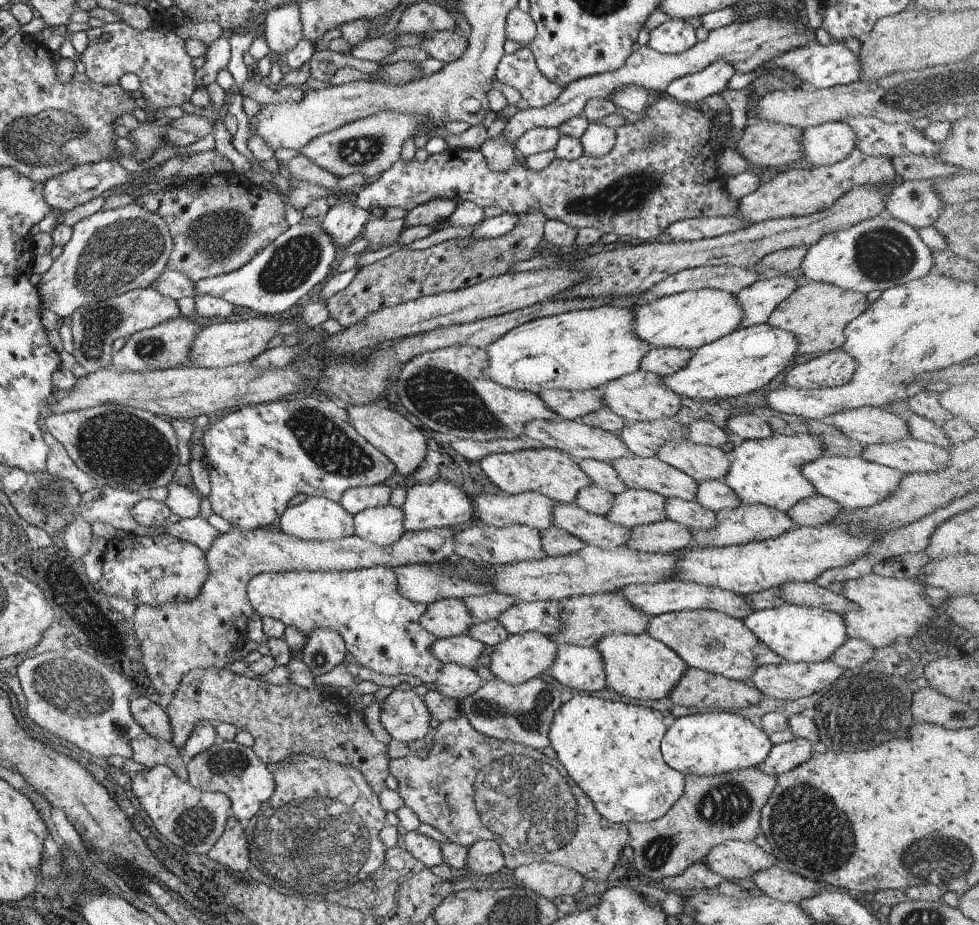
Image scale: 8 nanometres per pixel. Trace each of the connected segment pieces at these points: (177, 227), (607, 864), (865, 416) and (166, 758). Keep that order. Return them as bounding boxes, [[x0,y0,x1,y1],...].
[[155,175,290,283],[389,714,629,881],[826,407,910,446],[130,734,189,782]]

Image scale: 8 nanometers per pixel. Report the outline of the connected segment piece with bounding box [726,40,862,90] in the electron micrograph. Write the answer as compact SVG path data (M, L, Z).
M822 41L821 43L814 42L808 43L806 46L799 49L787 52L773 61L764 62L761 66L748 73L734 73L734 76L730 78L727 84L727 88L731 90L741 90L746 88L757 76L764 71L768 71L773 67L784 67L795 72L795 75L802 79L804 84L808 84L808 88L825 89L835 87L838 85L849 85L861 80L862 76L862 63L858 54L850 51L846 45L842 43L827 43Z

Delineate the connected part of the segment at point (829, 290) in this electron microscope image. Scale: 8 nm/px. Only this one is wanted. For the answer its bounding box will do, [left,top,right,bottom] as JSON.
[768,281,870,354]

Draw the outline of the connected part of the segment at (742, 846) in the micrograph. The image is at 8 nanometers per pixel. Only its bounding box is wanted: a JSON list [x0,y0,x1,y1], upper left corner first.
[704,841,778,883]

